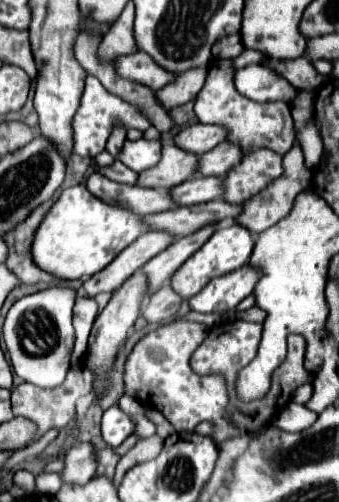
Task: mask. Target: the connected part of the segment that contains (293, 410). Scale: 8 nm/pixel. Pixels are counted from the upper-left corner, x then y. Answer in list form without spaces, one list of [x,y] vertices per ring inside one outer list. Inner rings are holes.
[[[297,402],[285,404],[277,416],[275,416],[275,426],[285,430],[285,432],[303,432],[317,420],[317,412],[309,410],[307,406],[301,406]]]

